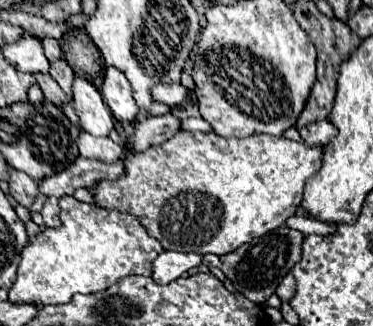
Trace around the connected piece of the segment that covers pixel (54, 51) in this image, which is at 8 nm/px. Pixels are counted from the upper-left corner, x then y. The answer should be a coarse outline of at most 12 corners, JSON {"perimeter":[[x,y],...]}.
{"perimeter":[[43,38],[43,50],[51,64],[63,58],[55,38]]}

